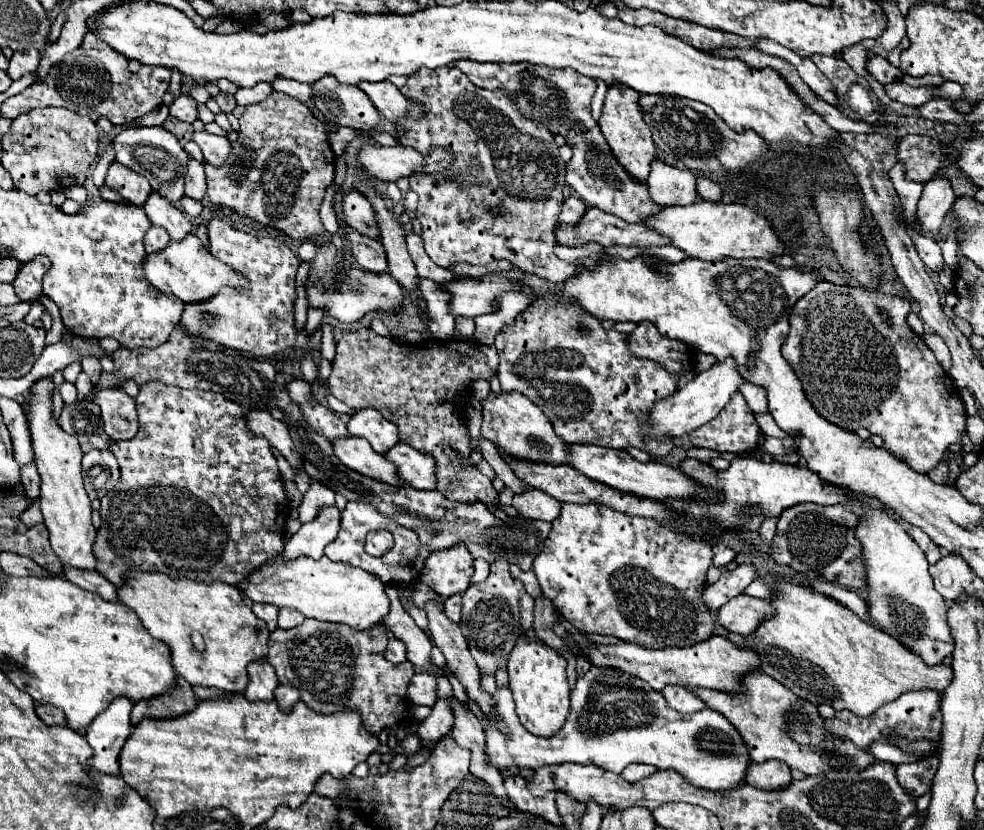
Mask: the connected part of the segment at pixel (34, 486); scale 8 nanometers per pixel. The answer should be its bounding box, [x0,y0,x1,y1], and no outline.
[22,461,40,501]

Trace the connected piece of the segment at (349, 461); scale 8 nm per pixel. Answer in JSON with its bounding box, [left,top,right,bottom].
[332,435,400,485]

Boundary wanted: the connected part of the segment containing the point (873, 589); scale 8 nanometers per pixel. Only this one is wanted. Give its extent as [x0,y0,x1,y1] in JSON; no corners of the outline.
[856,501,954,665]

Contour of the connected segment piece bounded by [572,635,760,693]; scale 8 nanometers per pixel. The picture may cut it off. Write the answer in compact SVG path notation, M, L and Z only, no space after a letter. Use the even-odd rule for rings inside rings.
M712 635L710 639L690 645L690 647L666 647L666 649L646 649L638 647L634 643L618 643L618 645L594 645L590 649L580 649L578 645L572 645L576 653L588 655L592 665L600 667L616 667L624 673L636 675L644 679L652 689L662 691L664 685L676 683L690 687L708 687L718 689L726 693L738 693L740 691L740 679L750 667L758 667L760 659L752 649L738 649L734 647L726 637Z

